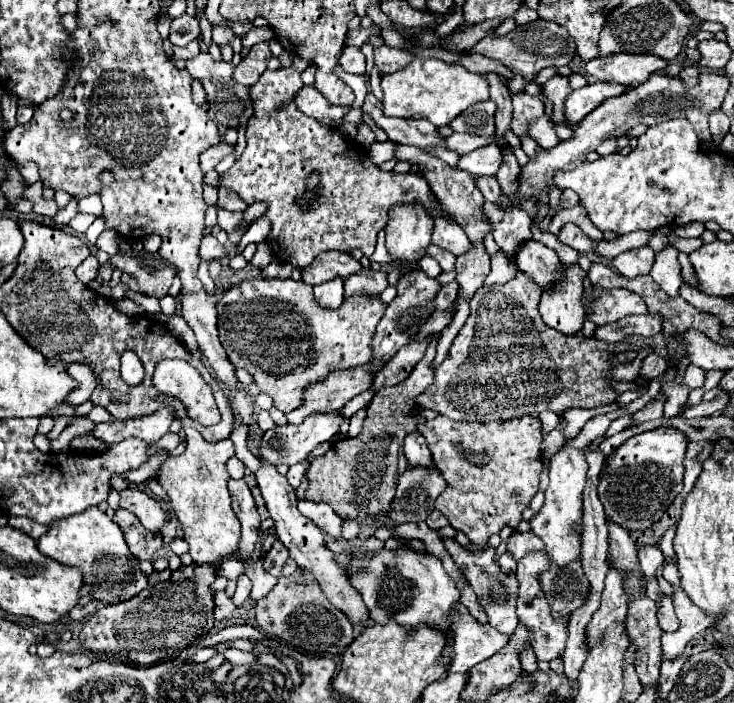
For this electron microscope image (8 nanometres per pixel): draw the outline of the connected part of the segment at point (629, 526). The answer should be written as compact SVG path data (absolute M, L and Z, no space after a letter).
M656 428L620 444L604 460L600 472L598 496L606 510L606 518L624 530L646 530L658 522L682 490L686 444L686 436L676 428Z

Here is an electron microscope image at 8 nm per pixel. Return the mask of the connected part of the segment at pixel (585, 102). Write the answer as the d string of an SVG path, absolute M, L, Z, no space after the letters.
M592 82L584 88L572 90L572 94L568 94L566 102L564 102L564 118L566 118L566 122L576 124L590 110L594 110L598 104L602 104L606 98L618 96L626 90L628 90L626 86L618 86L616 82Z

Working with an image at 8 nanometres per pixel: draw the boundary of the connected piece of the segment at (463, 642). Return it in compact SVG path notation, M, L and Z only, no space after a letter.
M462 606L462 622L458 622L458 630L454 632L454 658L444 676L468 672L478 662L494 656L500 650L500 642L508 642L508 636L500 634L490 624L480 626Z

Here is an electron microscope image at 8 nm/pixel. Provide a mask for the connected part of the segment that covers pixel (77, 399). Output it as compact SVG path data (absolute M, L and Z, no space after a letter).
M70 364L68 366L68 374L78 382L78 386L66 396L66 402L70 402L72 406L78 406L96 388L96 378L94 378L92 370L86 364Z

